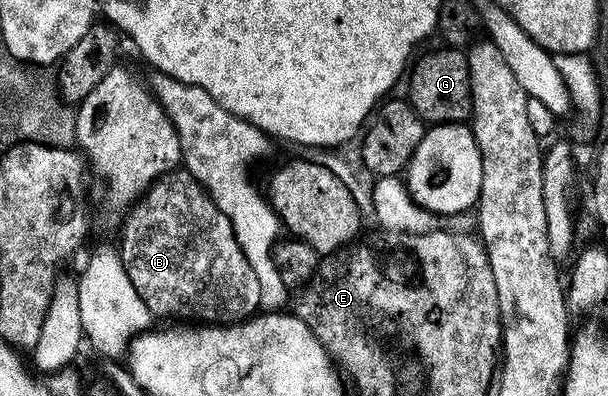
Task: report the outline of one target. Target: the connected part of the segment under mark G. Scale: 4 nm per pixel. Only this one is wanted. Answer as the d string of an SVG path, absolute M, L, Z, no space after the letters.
M459 49L442 50L431 51L419 60L416 58L415 68L414 63L410 68L411 84L408 85L406 94L411 108L427 125L462 123L471 118L471 86L466 54Z

